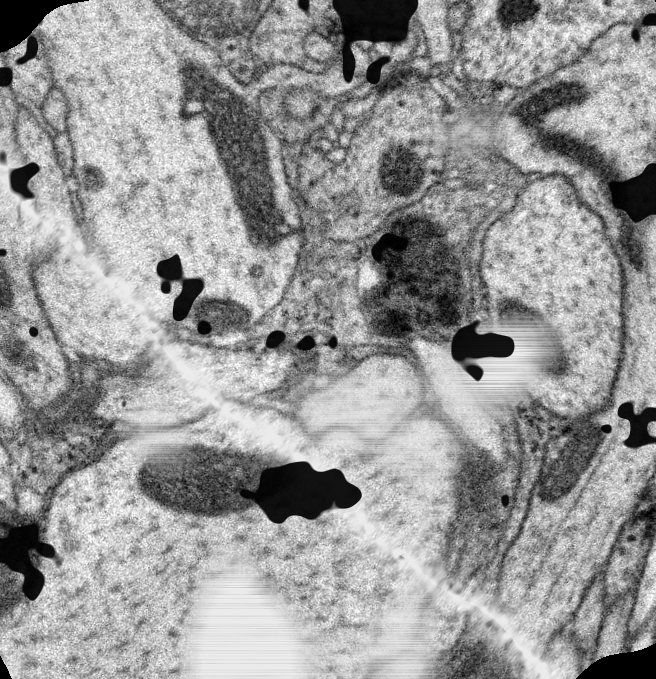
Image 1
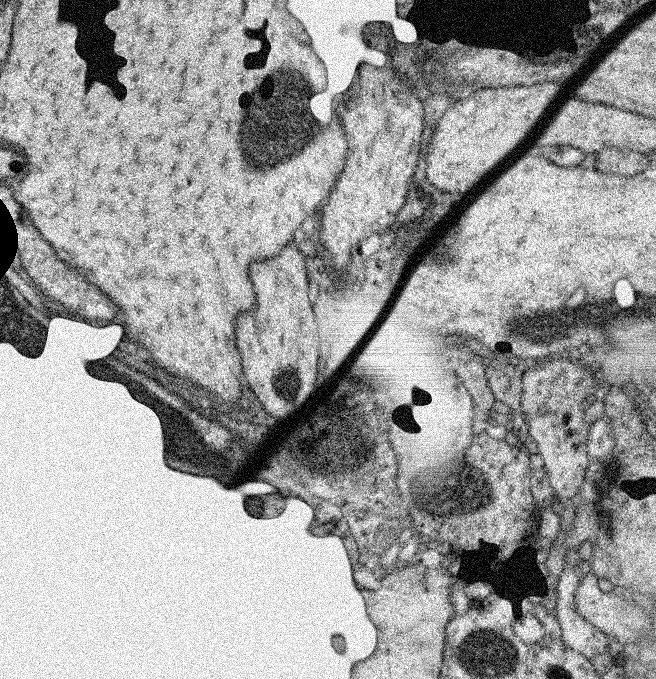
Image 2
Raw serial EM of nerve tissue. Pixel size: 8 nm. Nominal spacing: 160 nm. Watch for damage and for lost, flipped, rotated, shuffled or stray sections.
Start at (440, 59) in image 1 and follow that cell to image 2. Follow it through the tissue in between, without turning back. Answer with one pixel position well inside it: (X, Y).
(619, 619)

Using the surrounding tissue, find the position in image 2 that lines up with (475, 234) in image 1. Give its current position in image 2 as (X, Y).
(336, 519)

